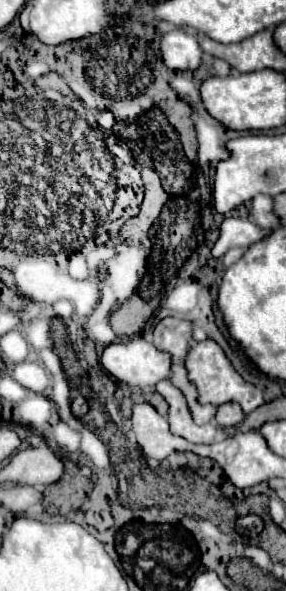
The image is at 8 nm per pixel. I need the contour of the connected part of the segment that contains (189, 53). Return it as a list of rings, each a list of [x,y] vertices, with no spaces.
[[[175,28],[161,38],[161,56],[171,70],[195,70],[201,64],[201,46],[197,36]]]

